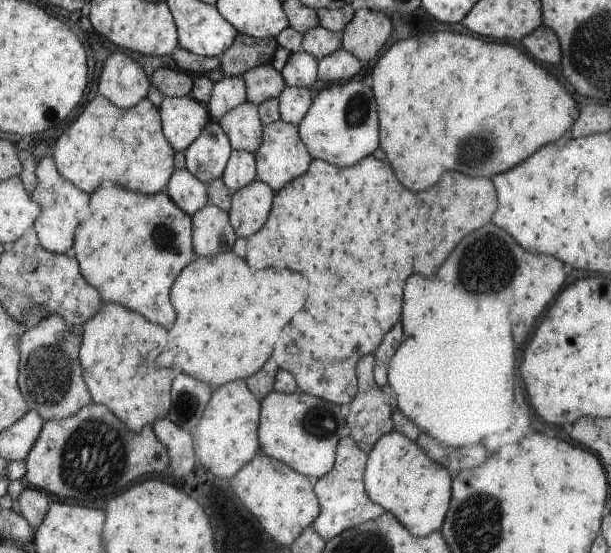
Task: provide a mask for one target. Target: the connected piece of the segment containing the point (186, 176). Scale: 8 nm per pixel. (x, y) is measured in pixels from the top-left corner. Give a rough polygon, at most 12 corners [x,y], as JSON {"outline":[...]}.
{"outline":[[187,168],[168,183],[190,216],[208,204],[208,187]]}

